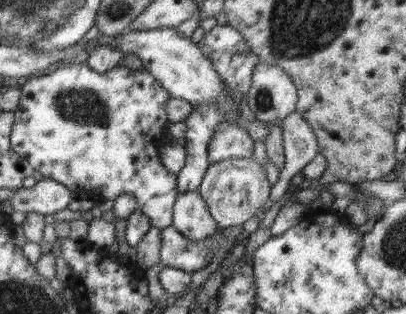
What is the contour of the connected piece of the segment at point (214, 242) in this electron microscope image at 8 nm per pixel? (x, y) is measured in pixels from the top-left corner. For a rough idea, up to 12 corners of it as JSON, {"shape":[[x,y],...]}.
{"shape":[[172,225],[161,230],[160,261],[187,272],[211,263],[226,239],[216,229],[191,241]]}

